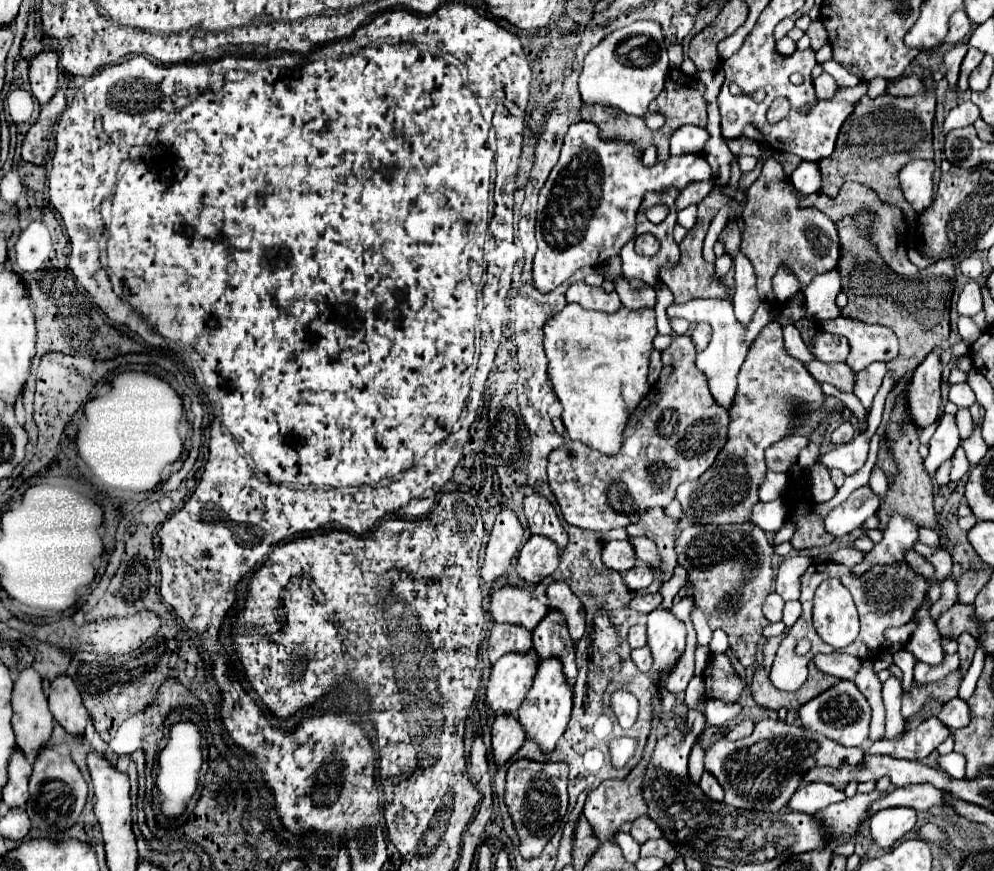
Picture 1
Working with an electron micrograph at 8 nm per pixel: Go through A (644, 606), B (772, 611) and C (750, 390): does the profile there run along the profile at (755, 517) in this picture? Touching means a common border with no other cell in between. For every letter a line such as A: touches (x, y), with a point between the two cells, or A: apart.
A: apart
B: apart
C: touches (751, 511)

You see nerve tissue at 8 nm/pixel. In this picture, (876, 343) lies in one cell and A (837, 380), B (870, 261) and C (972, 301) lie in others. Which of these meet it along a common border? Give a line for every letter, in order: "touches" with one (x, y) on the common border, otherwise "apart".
A: touches (849, 368)
B: touches (878, 324)
C: apart

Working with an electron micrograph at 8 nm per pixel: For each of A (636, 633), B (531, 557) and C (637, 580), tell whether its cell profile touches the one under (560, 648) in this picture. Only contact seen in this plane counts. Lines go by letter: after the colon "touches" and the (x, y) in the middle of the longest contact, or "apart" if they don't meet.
A: apart
B: apart
C: apart

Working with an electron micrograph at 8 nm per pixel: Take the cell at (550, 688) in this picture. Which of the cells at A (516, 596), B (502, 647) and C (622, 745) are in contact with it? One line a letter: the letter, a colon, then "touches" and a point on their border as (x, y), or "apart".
A: apart
B: apart
C: apart

